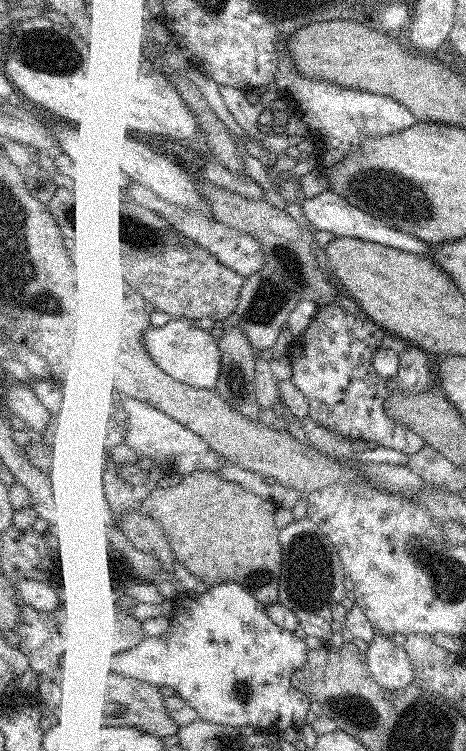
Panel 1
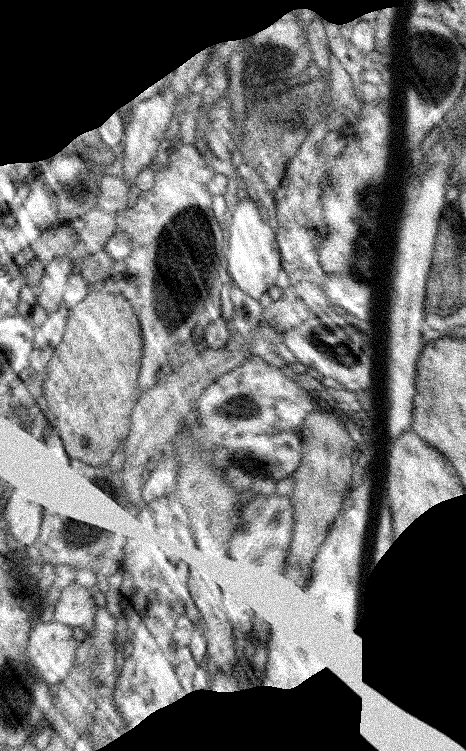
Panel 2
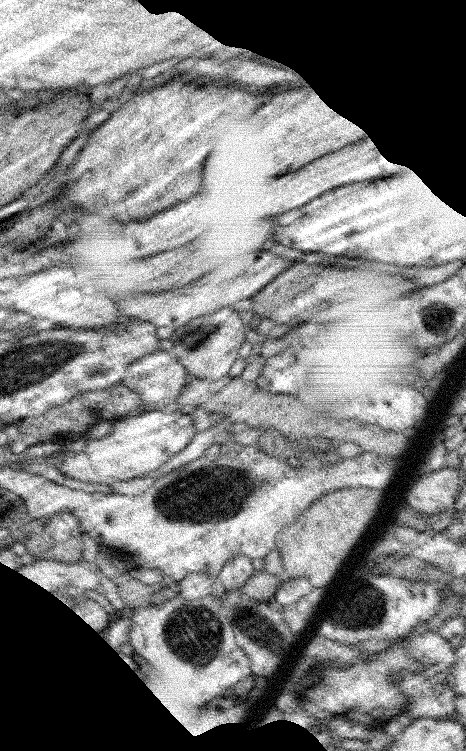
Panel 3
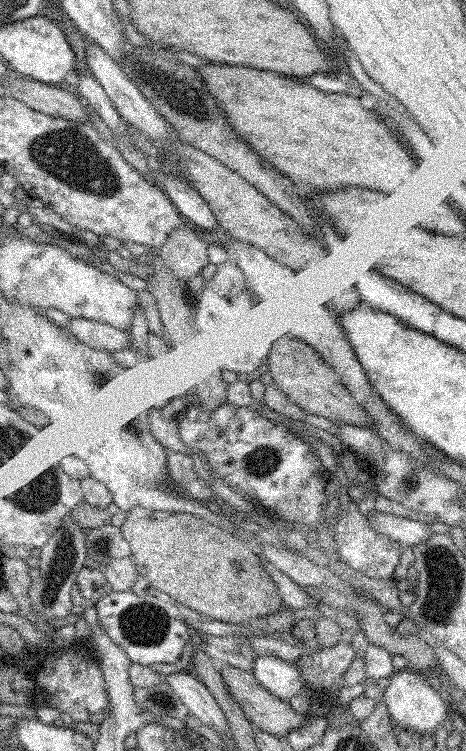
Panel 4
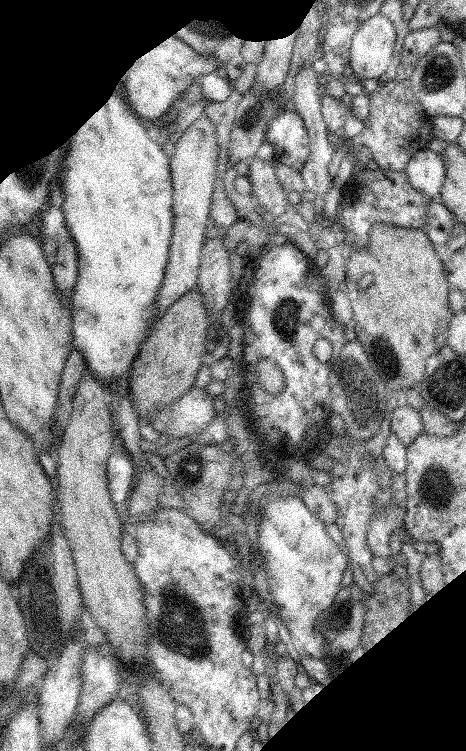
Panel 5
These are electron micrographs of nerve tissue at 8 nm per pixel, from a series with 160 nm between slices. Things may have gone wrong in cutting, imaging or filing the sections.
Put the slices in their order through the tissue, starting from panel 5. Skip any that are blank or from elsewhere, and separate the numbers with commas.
5, 4, 3, 2, 1

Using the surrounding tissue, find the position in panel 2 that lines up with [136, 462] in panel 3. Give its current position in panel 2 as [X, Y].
[239, 223]

